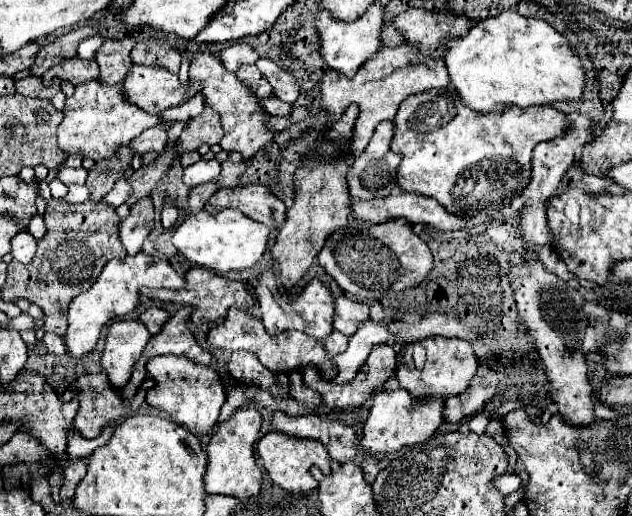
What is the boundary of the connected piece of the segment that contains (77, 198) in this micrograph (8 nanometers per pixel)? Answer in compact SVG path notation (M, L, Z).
M69 185L69 193L63 197L65 203L81 203L87 199L87 187L85 185Z

